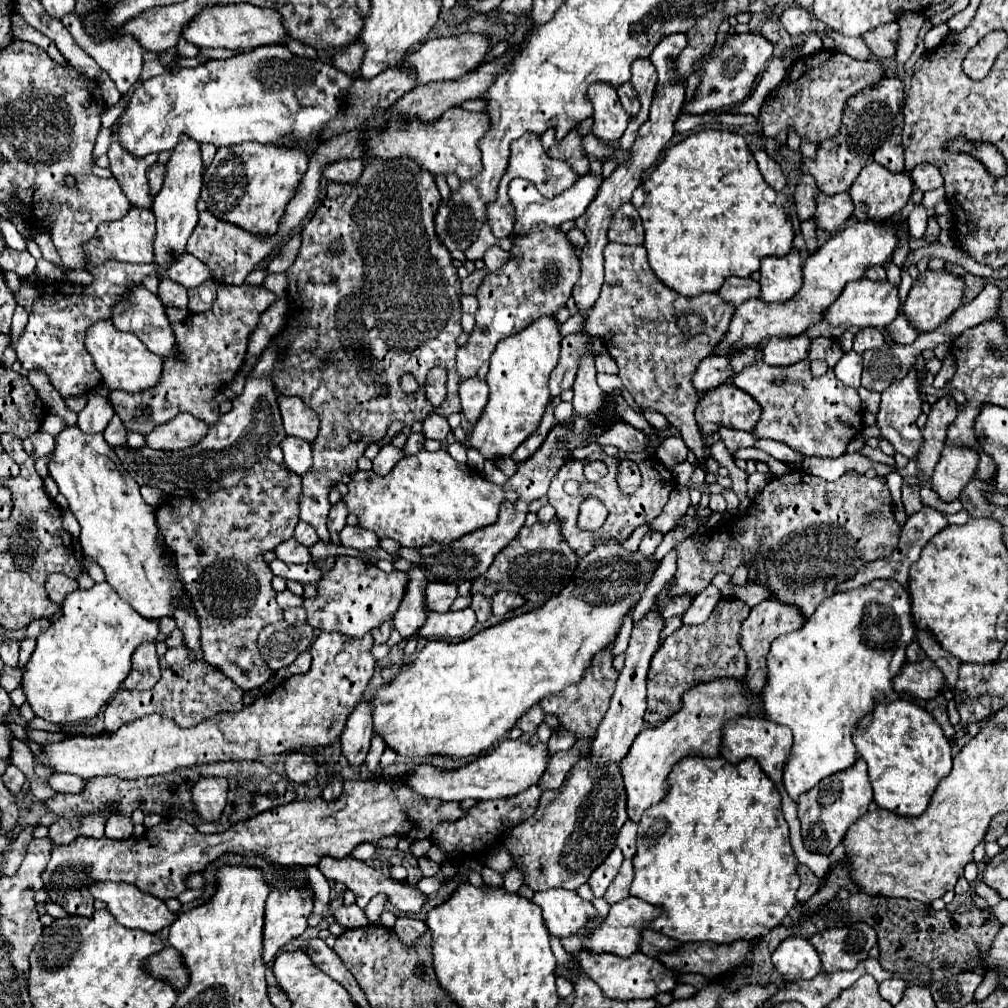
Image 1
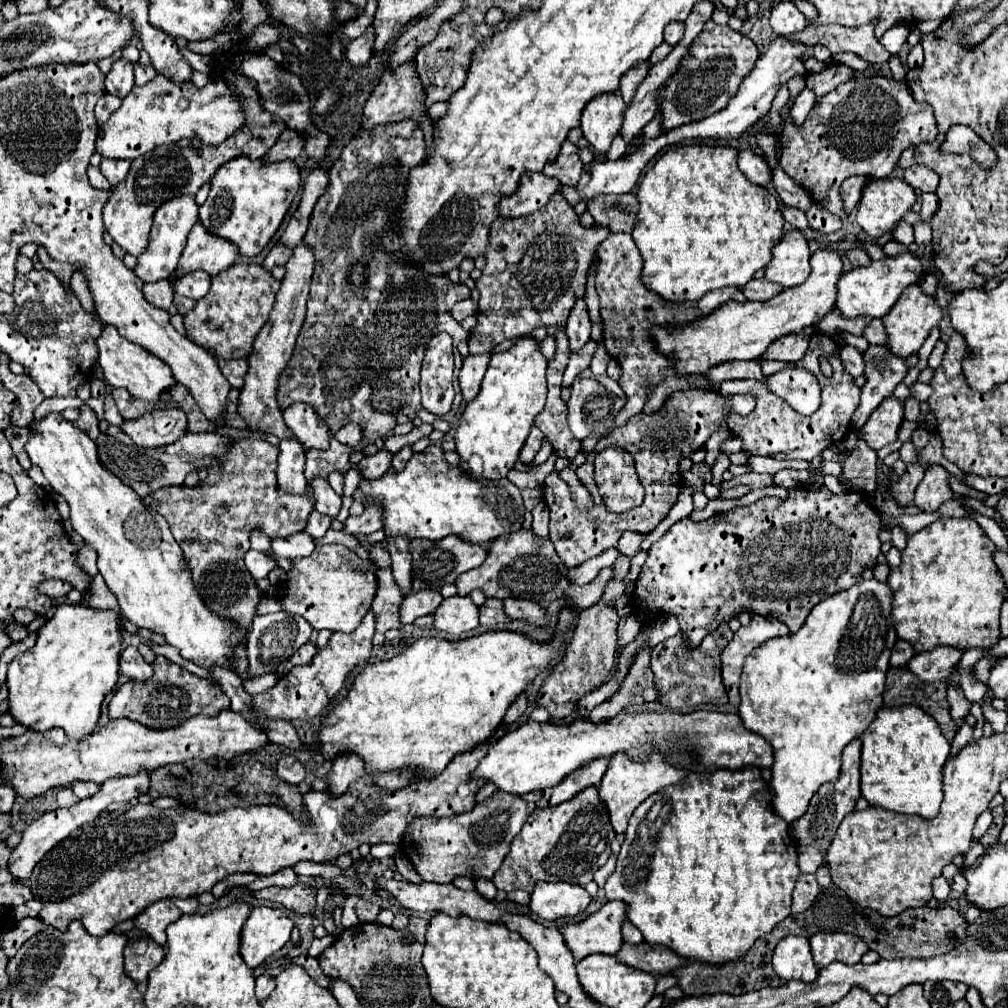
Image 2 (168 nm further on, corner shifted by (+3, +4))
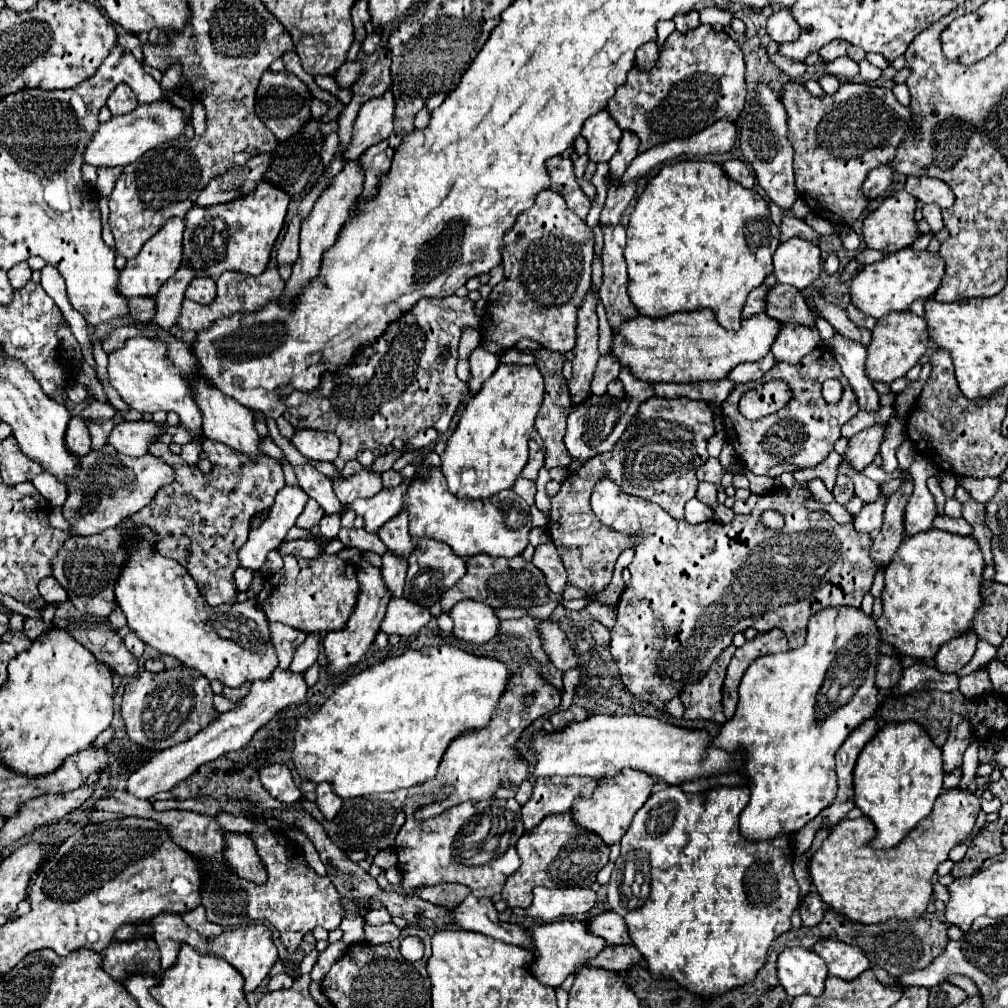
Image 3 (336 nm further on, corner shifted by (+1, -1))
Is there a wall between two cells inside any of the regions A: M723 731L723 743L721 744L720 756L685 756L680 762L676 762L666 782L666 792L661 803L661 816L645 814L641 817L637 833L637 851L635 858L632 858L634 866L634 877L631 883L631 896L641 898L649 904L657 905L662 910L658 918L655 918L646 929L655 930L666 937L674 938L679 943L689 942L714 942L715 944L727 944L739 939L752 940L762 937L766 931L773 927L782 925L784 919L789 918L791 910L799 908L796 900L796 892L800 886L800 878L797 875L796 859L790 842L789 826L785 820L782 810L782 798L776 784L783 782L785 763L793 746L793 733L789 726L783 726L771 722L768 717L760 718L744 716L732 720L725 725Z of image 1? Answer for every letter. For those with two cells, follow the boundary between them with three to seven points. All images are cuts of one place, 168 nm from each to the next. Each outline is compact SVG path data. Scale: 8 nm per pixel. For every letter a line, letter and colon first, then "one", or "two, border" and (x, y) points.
A: two, border (720, 756), (723, 756), (732, 763), (746, 756), (752, 757), (775, 784)

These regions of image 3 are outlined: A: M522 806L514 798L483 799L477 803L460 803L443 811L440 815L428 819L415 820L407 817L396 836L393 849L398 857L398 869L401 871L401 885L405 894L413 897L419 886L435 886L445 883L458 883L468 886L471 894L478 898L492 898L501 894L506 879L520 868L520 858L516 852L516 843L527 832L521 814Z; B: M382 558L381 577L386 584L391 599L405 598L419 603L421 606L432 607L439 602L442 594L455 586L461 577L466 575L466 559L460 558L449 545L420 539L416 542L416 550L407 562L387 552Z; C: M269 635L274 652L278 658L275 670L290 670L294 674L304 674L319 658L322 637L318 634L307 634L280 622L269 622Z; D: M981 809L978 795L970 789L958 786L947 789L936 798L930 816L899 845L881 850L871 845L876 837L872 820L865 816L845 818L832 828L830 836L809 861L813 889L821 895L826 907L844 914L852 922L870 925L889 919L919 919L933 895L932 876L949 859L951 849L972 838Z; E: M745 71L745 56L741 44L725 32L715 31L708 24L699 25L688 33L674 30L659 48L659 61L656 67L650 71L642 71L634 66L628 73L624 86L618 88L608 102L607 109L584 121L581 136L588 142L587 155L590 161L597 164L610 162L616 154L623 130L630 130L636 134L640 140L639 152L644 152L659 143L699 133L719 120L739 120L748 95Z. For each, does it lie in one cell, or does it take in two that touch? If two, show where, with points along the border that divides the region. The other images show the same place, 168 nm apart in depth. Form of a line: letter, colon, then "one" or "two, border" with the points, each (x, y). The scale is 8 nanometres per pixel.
A: one
B: two, border (406, 562), (404, 580), (403, 597)
C: two, border (308, 634), (293, 652), (287, 666), (288, 669)
D: one
E: two, border (607, 109), (614, 122), (622, 130)

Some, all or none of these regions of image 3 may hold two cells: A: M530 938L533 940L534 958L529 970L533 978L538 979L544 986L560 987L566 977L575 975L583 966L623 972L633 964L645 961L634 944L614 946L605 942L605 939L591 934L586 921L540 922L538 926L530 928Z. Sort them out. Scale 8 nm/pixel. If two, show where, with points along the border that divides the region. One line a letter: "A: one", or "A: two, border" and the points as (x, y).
A: two, border (609, 944), (592, 958), (588, 959), (584, 963), (585, 965)

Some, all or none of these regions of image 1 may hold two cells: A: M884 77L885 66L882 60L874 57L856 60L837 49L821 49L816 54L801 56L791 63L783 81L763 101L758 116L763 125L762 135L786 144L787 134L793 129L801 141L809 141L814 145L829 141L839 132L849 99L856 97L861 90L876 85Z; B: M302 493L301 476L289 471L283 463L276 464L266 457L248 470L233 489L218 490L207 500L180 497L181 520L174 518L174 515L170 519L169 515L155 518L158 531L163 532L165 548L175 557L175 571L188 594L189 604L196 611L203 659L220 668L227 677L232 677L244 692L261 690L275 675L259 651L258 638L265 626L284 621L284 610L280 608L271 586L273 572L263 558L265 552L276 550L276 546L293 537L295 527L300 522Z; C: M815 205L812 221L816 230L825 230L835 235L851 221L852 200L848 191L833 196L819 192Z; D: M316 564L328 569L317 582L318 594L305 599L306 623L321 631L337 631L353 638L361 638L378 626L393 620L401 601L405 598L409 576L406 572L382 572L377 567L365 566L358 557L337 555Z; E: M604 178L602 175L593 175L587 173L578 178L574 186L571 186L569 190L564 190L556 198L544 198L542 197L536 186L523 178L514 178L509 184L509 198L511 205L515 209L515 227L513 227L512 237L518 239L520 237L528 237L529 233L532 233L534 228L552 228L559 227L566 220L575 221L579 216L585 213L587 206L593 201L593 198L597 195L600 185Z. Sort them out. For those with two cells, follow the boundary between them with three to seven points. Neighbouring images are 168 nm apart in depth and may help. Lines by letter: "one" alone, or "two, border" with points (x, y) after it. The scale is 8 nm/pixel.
A: one
B: one
C: one
D: one
E: one

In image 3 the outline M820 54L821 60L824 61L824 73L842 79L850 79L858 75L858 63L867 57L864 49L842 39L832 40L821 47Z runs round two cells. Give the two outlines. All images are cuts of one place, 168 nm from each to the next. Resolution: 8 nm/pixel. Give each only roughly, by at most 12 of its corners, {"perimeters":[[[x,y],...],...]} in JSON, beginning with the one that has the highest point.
{"perimeters":[[[842,39],[821,47],[821,60],[848,56],[856,63],[866,59],[864,49]],[[848,56],[824,62],[825,74],[850,79],[859,74]]]}

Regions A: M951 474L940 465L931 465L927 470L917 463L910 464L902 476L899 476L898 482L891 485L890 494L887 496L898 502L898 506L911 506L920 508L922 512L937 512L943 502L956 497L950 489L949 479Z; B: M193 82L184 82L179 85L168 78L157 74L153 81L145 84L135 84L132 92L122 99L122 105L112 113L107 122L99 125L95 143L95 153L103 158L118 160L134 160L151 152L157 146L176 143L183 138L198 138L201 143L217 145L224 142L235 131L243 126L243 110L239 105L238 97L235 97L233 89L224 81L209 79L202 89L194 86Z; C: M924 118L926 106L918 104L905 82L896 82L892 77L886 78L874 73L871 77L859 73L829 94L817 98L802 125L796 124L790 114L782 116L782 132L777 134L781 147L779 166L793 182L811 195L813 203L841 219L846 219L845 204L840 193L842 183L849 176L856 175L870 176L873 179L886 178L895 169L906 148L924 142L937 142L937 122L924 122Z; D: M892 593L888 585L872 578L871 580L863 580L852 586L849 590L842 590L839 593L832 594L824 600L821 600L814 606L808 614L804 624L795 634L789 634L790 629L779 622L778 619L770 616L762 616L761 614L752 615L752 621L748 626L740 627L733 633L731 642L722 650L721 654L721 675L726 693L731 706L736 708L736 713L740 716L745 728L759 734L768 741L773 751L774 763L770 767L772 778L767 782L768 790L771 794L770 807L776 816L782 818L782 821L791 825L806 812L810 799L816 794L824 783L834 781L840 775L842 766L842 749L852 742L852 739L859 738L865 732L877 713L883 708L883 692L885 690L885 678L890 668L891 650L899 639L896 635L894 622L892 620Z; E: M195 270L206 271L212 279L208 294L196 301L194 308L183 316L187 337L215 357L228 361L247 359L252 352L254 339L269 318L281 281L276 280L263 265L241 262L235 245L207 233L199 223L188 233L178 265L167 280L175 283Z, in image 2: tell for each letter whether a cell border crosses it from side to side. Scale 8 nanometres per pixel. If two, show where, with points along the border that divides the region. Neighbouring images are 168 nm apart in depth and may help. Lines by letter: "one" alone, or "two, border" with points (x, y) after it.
A: two, border (925, 470), (914, 490), (913, 503)
B: one
C: one
D: two, border (789, 634), (766, 639), (744, 659), (739, 675), (739, 703), (736, 707)
E: two, border (238, 260), (226, 269), (216, 273), (212, 278)

